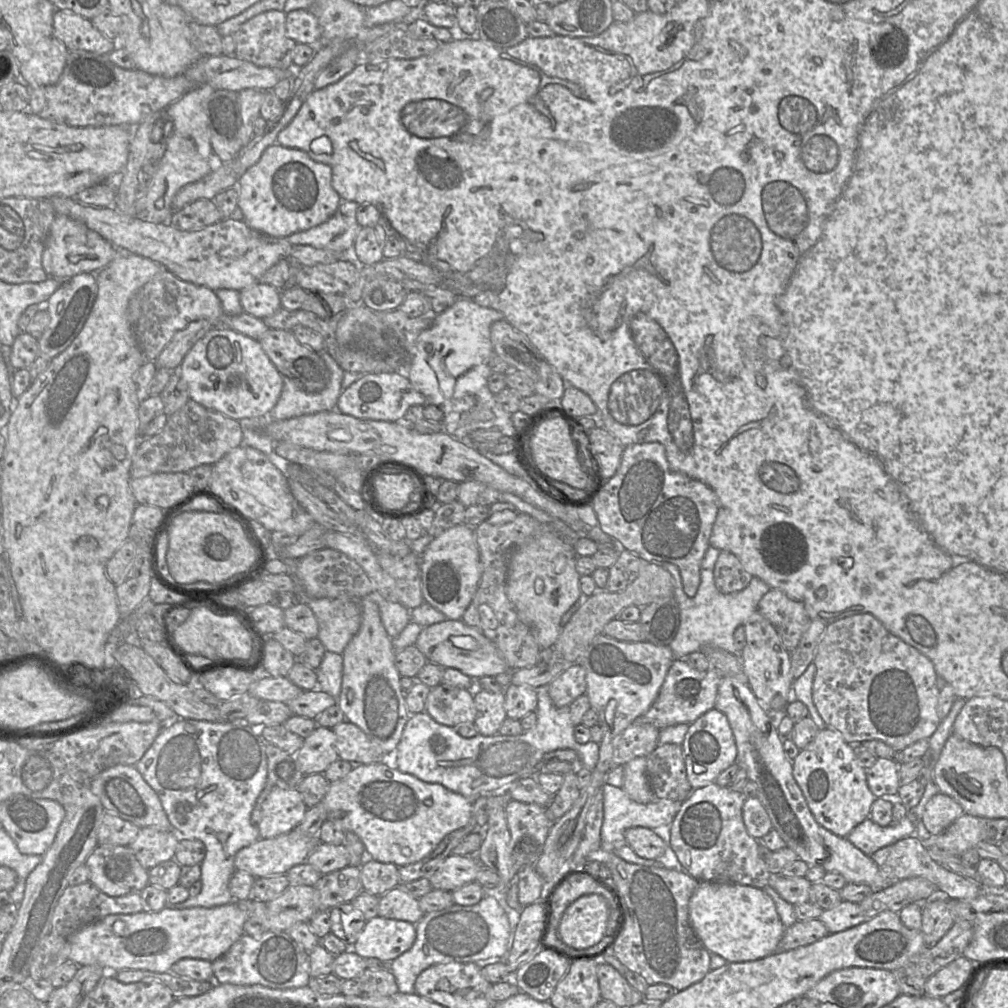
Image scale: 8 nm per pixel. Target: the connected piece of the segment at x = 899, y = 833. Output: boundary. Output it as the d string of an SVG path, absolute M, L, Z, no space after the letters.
M907 816L899 823L885 827L867 818L857 825L846 838L864 854L871 856L877 850L914 834L915 826Z

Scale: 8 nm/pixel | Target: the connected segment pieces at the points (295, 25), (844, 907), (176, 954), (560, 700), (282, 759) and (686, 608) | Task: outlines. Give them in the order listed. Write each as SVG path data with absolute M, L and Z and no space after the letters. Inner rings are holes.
M296 9L286 13L286 35L296 43L318 46L321 31L318 19L307 9Z
M842 901L832 909L823 910L818 919L824 923L829 934L833 934L861 924L867 917L859 903Z
M231 902L213 908L194 907L172 909L166 906L158 912L139 912L136 914L112 914L78 930L67 938L69 943L69 961L78 966L99 965L108 972L121 970L148 970L156 973L170 971L173 964L185 958L215 961L244 934L243 925L247 915Z
M573 664L548 685L549 696L557 707L569 706L586 689L586 670L581 664Z
M266 744L267 781L258 796L251 814L251 823L255 826L262 818L262 804L273 788L297 789L305 777L295 755L288 754L277 746Z
M710 546L705 553L700 569L700 585L697 593L689 597L683 587L679 568L666 561L654 560L651 563L666 569L673 577L674 597L680 609L680 625L677 634L670 642L675 659L682 659L695 651L703 651L706 647L720 648L727 652L740 655L734 643L734 631L744 625L746 620L757 610L762 597L771 589L760 578L753 577L746 588L741 591L724 594L714 583L714 567L720 550Z

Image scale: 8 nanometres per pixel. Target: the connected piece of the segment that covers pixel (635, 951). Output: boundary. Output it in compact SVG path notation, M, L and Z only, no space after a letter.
M603 846L592 858L598 859L610 870L613 884L607 883L607 886L615 895L621 911L620 925L609 947L612 954L628 969L641 975L648 985L667 984L681 991L702 980L711 970L711 953L695 934L689 918L689 901L699 882L691 875L674 869L626 862L616 856L614 850Z

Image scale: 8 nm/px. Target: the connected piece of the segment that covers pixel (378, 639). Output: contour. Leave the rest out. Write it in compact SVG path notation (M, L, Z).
M374 590L359 599L361 624L342 653L342 687L337 704L347 721L358 726L385 755L392 756L411 714L400 684L401 674L395 666L396 650L382 624L376 594L379 593Z

